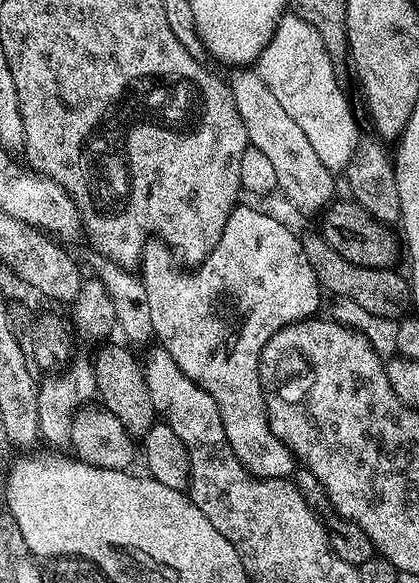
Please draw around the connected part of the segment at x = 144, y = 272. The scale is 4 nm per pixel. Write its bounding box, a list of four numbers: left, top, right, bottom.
[140,206,324,480]

